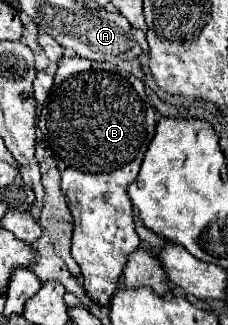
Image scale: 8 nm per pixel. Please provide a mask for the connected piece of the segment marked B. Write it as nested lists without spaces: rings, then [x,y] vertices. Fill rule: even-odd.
[[[62,57],[58,61],[58,71],[54,75],[54,87],[38,115],[38,129],[46,141],[52,157],[62,173],[62,191],[66,203],[74,215],[74,235],[72,235],[72,257],[80,265],[84,277],[84,289],[88,297],[106,307],[120,283],[120,275],[126,267],[128,255],[140,247],[140,237],[134,231],[132,203],[128,197],[128,187],[138,177],[148,143],[156,129],[156,111],[144,91],[144,83],[130,73],[118,71],[112,63],[96,63],[82,57]]]

